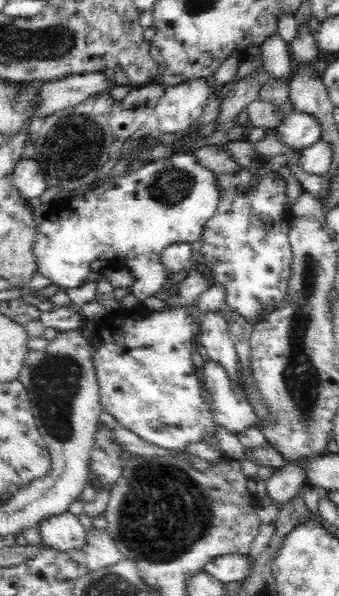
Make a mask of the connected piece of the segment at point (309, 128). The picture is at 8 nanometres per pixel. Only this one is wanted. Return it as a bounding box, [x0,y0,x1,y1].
[272,111,320,153]

